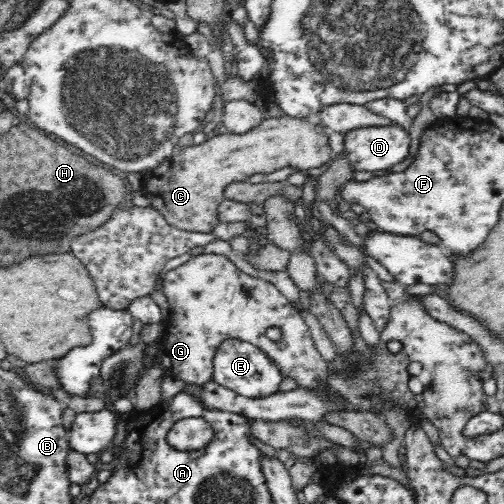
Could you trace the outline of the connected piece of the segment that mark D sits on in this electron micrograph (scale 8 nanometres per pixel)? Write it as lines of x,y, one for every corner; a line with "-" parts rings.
400,125
368,126
344,133
343,152
346,153
346,159
354,170
383,173
391,166
402,162
408,156
408,150
410,150
410,136
408,130

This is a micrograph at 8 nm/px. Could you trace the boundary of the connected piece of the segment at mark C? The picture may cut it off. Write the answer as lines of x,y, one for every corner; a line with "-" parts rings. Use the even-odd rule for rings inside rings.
288,117
264,119
256,128
242,134
214,134
203,143
190,145
174,151
158,166
142,173
142,194
150,201
150,206
164,215
168,224
176,228
197,233
211,233
218,226
218,206
225,199
223,190
234,181
246,181
252,174
268,174
280,168
297,168
306,172
318,168
332,159
332,148
328,145
329,131
320,122
312,119

